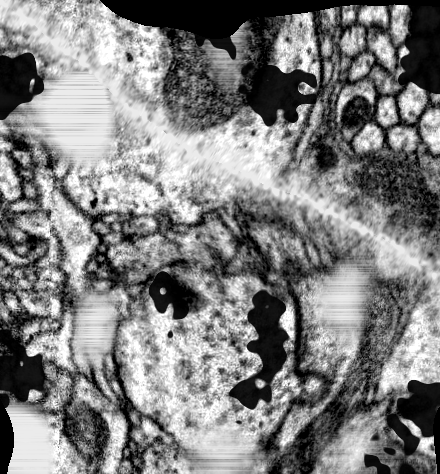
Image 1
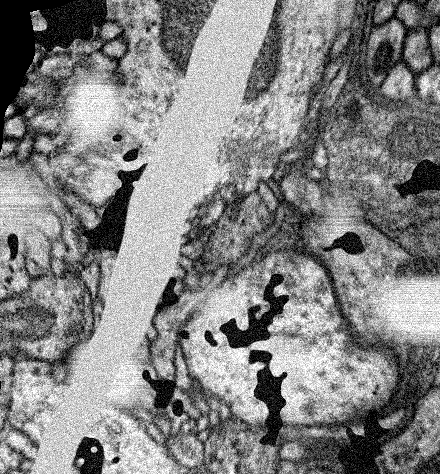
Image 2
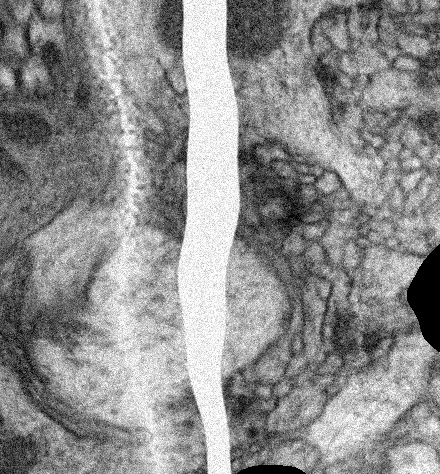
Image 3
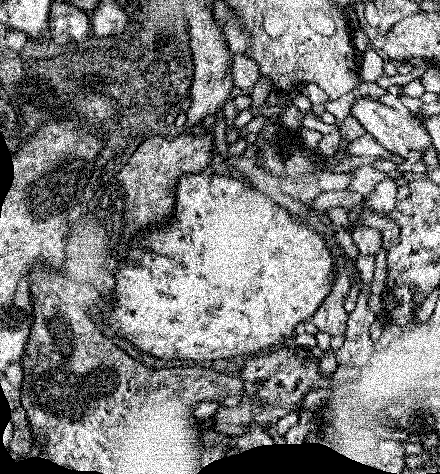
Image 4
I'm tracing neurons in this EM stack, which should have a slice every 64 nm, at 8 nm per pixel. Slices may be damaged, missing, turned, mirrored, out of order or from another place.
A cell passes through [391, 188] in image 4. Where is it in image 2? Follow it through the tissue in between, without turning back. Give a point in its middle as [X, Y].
[90, 277]

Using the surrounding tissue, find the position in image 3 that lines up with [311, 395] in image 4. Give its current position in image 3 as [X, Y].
[240, 459]

